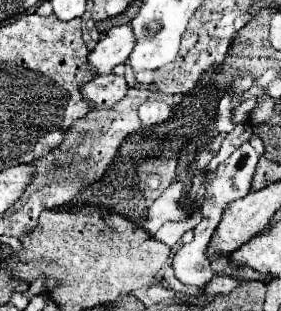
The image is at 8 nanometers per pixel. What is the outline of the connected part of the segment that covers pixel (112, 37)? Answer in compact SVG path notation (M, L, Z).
M129 24L111 28L95 46L95 50L89 54L89 68L97 74L107 74L113 70L113 66L123 64L131 50L135 48L135 34Z

